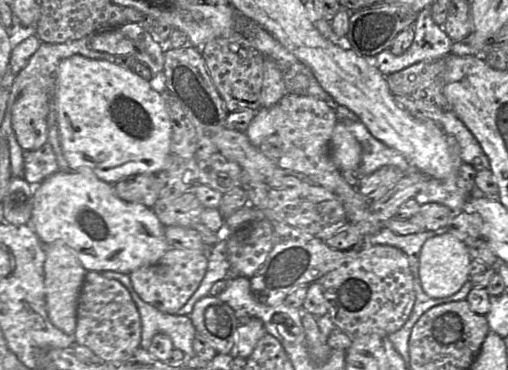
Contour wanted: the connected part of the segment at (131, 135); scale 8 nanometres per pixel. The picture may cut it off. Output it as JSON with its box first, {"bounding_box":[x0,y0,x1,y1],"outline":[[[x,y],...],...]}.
{"bounding_box":[55,55,171,184],"outline":[[[73,55],[57,68],[55,96],[60,145],[72,171],[89,170],[98,180],[115,184],[128,176],[158,173],[171,154],[171,121],[165,101],[131,69],[107,60]]]}

